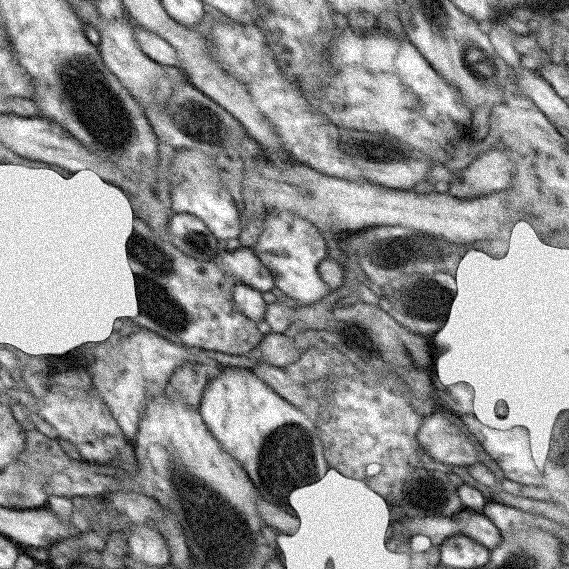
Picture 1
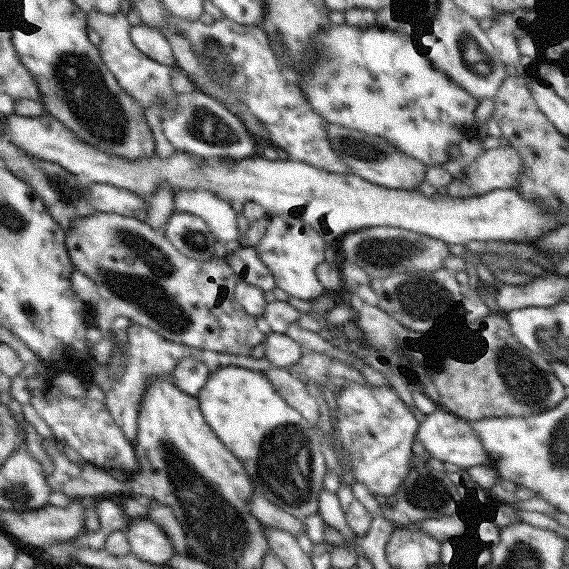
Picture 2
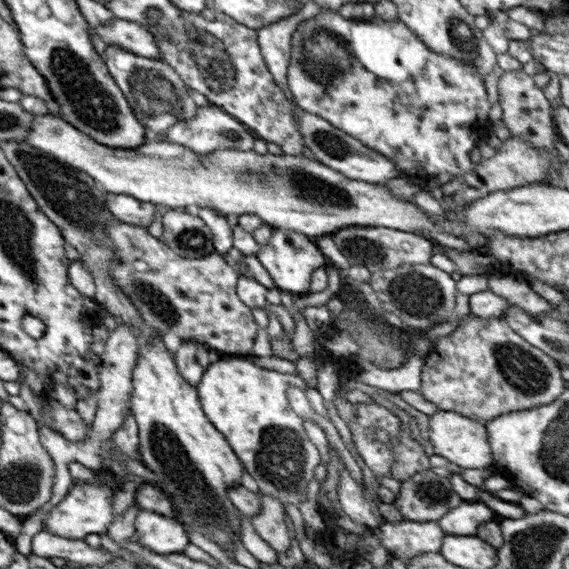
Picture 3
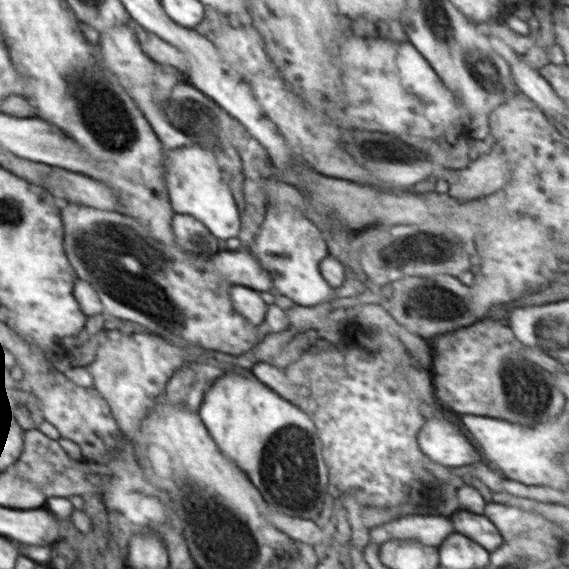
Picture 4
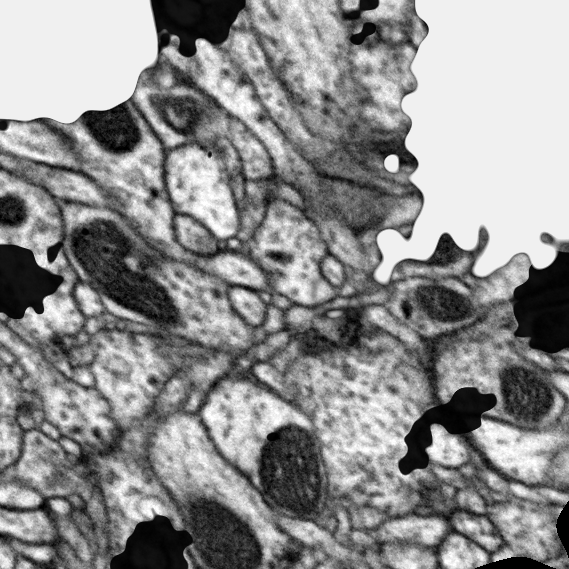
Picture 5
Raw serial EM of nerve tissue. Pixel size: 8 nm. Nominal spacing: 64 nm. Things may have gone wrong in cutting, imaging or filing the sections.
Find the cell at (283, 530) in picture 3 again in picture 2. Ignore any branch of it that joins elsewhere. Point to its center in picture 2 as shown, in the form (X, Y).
(287, 548)

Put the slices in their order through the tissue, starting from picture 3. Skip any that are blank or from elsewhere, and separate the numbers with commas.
3, 2, 1, 4, 5

